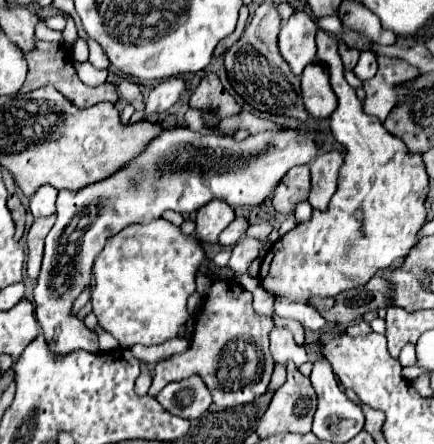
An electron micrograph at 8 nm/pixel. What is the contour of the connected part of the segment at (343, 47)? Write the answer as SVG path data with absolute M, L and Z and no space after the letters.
M340 44L338 46L338 52L340 52L340 58L342 58L342 62L344 62L344 70L352 70L354 66L356 66L356 62L358 62L358 54L360 54L360 50L358 48L350 48L348 44Z

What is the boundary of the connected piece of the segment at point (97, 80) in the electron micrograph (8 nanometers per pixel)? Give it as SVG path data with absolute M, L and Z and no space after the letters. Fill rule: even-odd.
M72 60L72 66L76 68L80 80L88 86L98 86L98 84L104 84L106 82L106 76L108 76L108 70L98 70L94 68L88 60L86 62L78 62L78 60Z

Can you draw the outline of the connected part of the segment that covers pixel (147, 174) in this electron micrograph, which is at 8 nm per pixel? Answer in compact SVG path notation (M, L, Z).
M176 128L162 132L136 160L128 164L128 168L116 172L116 176L84 186L76 192L60 190L56 200L58 218L54 228L46 236L44 262L38 276L38 284L34 288L36 316L50 348L56 354L64 354L76 348L98 352L98 334L86 328L84 322L74 320L70 316L70 308L72 308L72 300L76 300L76 292L80 292L80 288L84 288L84 284L88 284L88 280L92 278L92 262L102 252L106 238L114 236L128 224L152 222L166 210L178 210L182 214L190 214L214 198L222 198L230 206L260 204L270 196L272 188L280 182L280 176L284 176L284 172L288 172L292 166L308 164L318 154L318 146L314 138L316 136L312 132L306 132L304 128L288 128L286 132L276 132L276 134L262 132L256 136L248 136L242 142L236 142L234 138L204 136L188 128Z

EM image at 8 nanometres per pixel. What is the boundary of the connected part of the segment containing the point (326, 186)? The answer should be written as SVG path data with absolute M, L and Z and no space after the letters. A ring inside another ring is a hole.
M338 150L332 152L324 152L318 154L314 158L314 162L310 164L312 170L312 192L308 202L316 208L316 210L326 210L336 186L338 186L338 174L340 174L340 166L344 164L344 154Z

